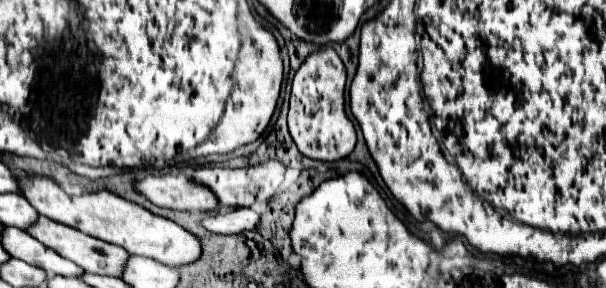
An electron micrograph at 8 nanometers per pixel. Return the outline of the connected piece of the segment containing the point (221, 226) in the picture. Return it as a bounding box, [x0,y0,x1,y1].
[201,208,259,234]

